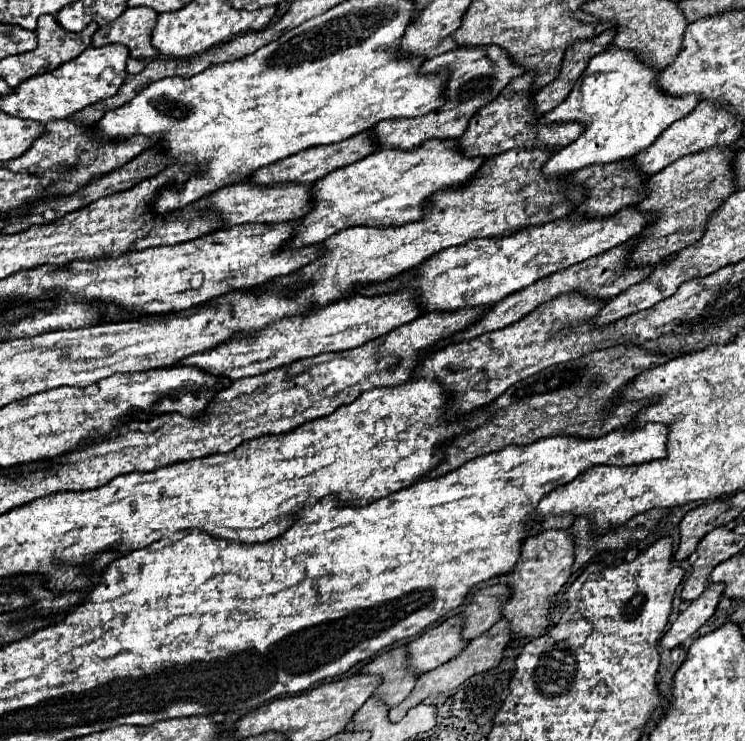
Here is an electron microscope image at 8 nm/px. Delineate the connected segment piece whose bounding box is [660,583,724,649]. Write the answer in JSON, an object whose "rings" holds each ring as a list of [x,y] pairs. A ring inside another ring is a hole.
{"rings":[[[710,583],[706,591],[698,599],[694,599],[686,611],[678,615],[672,627],[664,633],[660,645],[664,649],[674,649],[682,645],[688,637],[692,637],[714,615],[718,601],[722,599],[722,593],[724,593],[722,583]]]}

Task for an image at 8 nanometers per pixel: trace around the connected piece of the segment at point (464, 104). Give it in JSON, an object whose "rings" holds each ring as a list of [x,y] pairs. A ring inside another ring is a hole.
{"rings":[[[476,45],[476,47],[456,47],[452,51],[446,51],[438,57],[428,59],[420,73],[438,73],[442,69],[454,69],[450,73],[450,81],[446,87],[446,103],[432,113],[420,115],[420,117],[402,117],[394,121],[380,121],[372,133],[380,143],[380,149],[388,147],[402,147],[402,149],[414,149],[422,145],[428,139],[458,139],[464,131],[468,121],[474,113],[478,113],[484,105],[494,101],[500,91],[516,77],[524,75],[526,69],[516,65],[510,55],[498,47],[498,45]]]}

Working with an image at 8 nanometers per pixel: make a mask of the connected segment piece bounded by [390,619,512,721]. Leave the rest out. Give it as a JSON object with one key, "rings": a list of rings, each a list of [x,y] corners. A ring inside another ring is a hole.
{"rings":[[[508,619],[498,621],[498,625],[494,625],[490,631],[486,631],[482,637],[472,639],[470,645],[468,645],[454,661],[448,661],[446,665],[440,665],[438,669],[432,669],[432,671],[422,673],[420,679],[416,681],[414,691],[412,691],[402,703],[398,703],[396,707],[390,709],[390,721],[400,721],[400,719],[408,713],[408,709],[412,709],[414,705],[418,705],[418,703],[422,703],[422,701],[426,701],[426,699],[430,699],[430,697],[434,697],[434,695],[438,695],[438,693],[444,693],[444,691],[448,691],[448,689],[454,689],[454,687],[462,685],[462,683],[464,683],[466,679],[470,679],[472,675],[478,675],[478,673],[488,671],[488,669],[492,669],[492,667],[498,667],[500,661],[502,661],[502,657],[504,657],[504,649],[506,649],[506,645],[510,643],[510,639],[512,639],[512,631],[510,631]]]}

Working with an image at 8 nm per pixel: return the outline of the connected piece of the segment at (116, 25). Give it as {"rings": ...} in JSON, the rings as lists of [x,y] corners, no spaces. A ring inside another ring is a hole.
{"rings":[[[130,7],[118,21],[112,21],[106,27],[100,27],[94,33],[92,45],[104,47],[110,43],[122,43],[130,49],[130,55],[136,59],[150,59],[158,55],[158,51],[152,47],[150,35],[156,27],[158,13],[150,7]]]}

